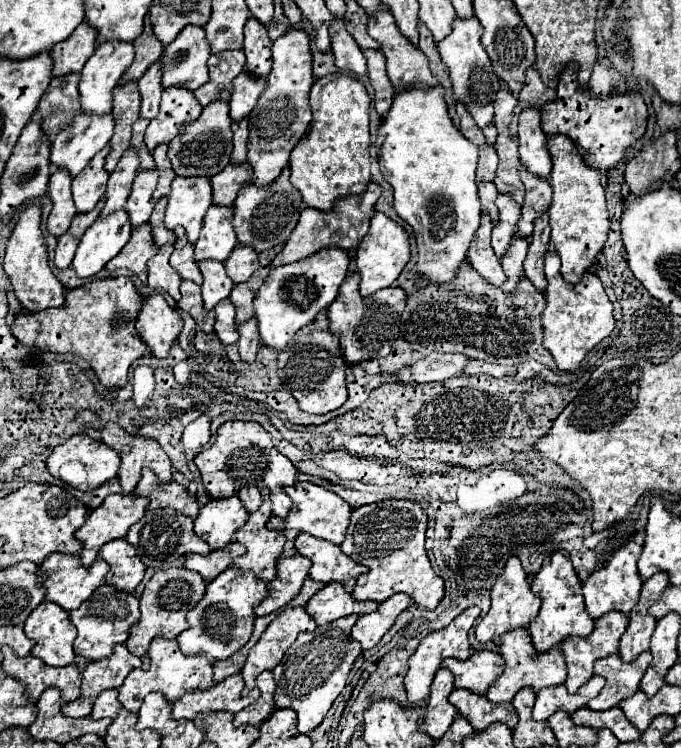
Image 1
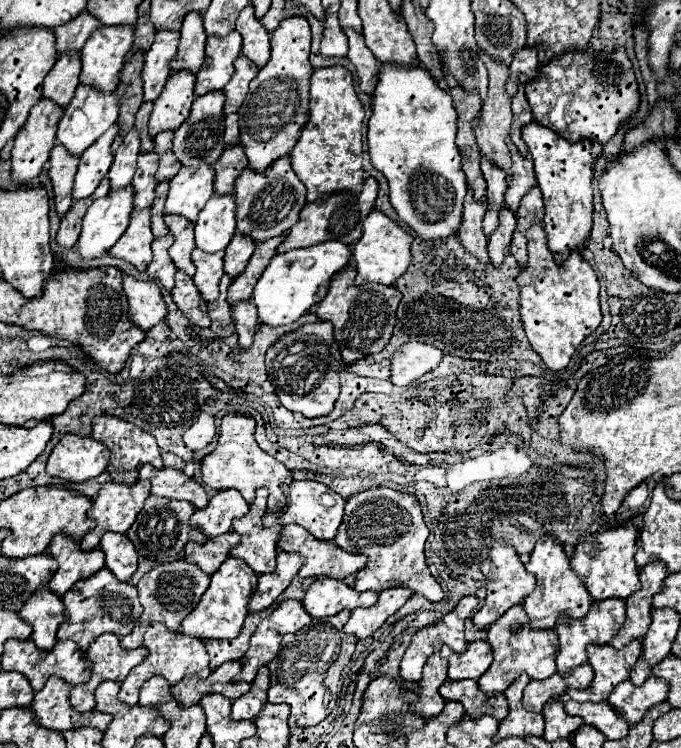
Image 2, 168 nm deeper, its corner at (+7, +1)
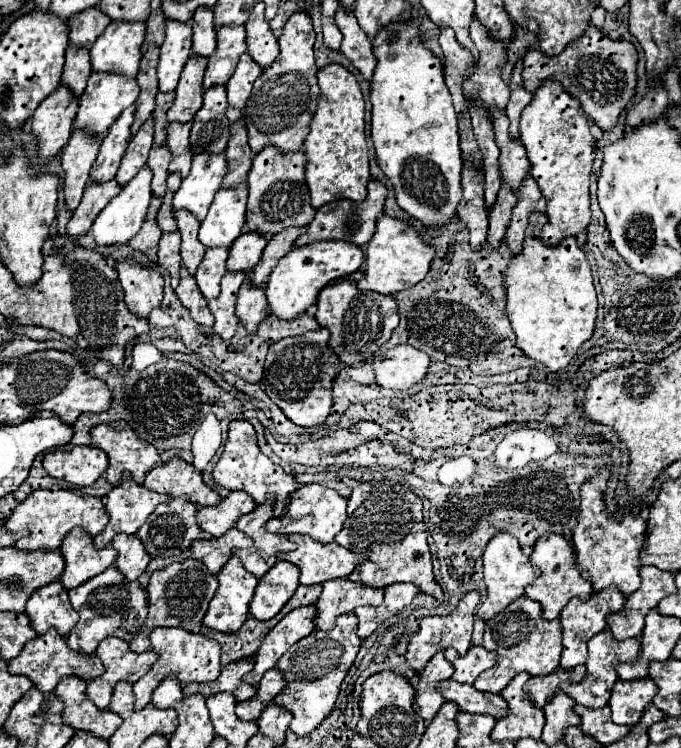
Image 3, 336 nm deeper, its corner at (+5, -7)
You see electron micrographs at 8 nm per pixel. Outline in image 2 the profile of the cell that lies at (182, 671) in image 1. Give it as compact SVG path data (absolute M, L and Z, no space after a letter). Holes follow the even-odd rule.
M150 624L146 634L144 634L144 648L150 650L150 654L146 656L146 660L132 668L130 674L126 676L126 680L120 684L120 702L134 706L138 704L138 692L142 688L142 684L146 680L150 680L152 676L162 676L170 682L170 686L178 684L182 678L186 678L188 674L196 674L200 680L210 676L210 668L208 668L208 652L204 648L202 640L196 640L192 636L184 636L180 632L168 632L168 628L164 628L162 624Z

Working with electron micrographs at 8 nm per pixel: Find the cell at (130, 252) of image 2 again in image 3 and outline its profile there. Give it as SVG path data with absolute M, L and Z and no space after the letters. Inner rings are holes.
M154 196L152 202L150 202L150 208L148 208L148 214L146 214L146 220L144 220L140 232L128 242L134 250L146 254L152 262L156 262L158 242L160 242L160 236L162 236L162 232L160 232L160 228L156 224L156 212L158 212L160 204L162 204L162 198Z

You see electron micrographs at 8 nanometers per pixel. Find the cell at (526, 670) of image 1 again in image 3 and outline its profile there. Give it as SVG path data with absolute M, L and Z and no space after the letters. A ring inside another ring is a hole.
M520 596L514 602L510 602L498 616L486 622L484 632L484 648L494 650L498 654L496 664L482 672L474 688L490 694L500 694L502 688L518 674L528 672L532 676L546 676L554 672L560 664L560 652L562 652L562 624L560 618L546 620L542 616L542 606L536 604L536 600L528 596Z

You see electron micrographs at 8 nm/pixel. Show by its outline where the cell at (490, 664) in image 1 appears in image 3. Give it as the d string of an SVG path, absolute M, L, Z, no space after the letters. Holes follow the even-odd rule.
M472 646L466 652L466 656L460 656L452 662L452 666L454 666L452 678L462 684L472 684L476 680L476 676L482 674L484 670L492 668L494 662L496 662L494 652L486 650L484 646Z

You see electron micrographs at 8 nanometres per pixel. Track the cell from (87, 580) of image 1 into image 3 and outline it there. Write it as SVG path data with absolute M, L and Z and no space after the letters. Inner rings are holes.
M76 526L72 530L74 532L70 532L60 546L62 556L66 560L66 568L60 576L60 582L68 590L78 588L92 576L100 574L118 556L118 552L114 552L112 546L106 546L102 550L94 548L92 536L88 532L84 532L82 528Z

